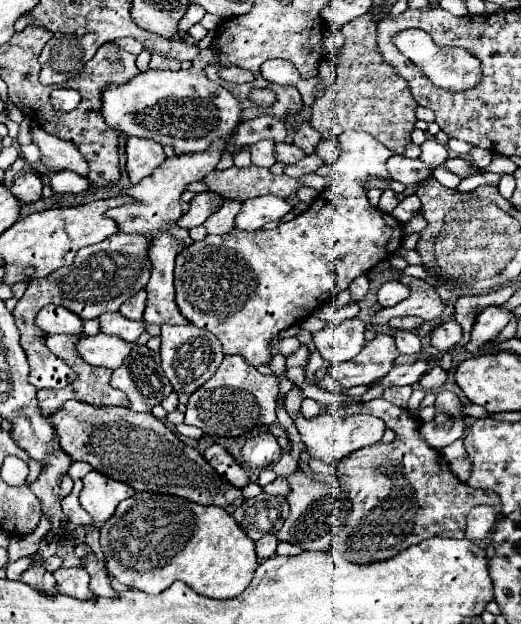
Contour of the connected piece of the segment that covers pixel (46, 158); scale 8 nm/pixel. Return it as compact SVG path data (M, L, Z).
M32 128L32 142L40 148L42 164L48 168L48 172L72 170L84 178L88 176L88 162L72 142L60 140L42 128Z

